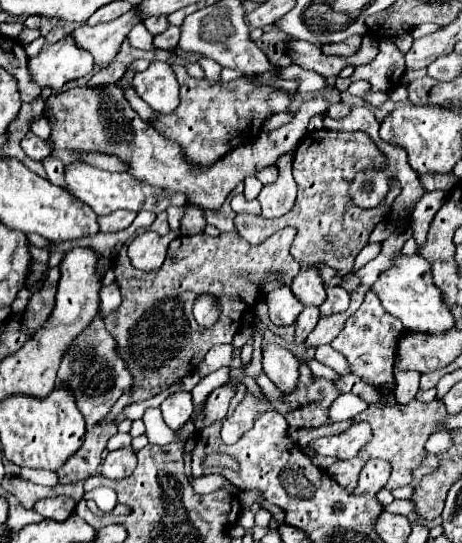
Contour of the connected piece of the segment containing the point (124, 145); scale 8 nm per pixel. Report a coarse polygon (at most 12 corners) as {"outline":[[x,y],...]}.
{"outline":[[119,85],[45,101],[53,149],[115,155],[129,175],[219,209],[247,175],[295,153],[327,101],[203,173]]}

